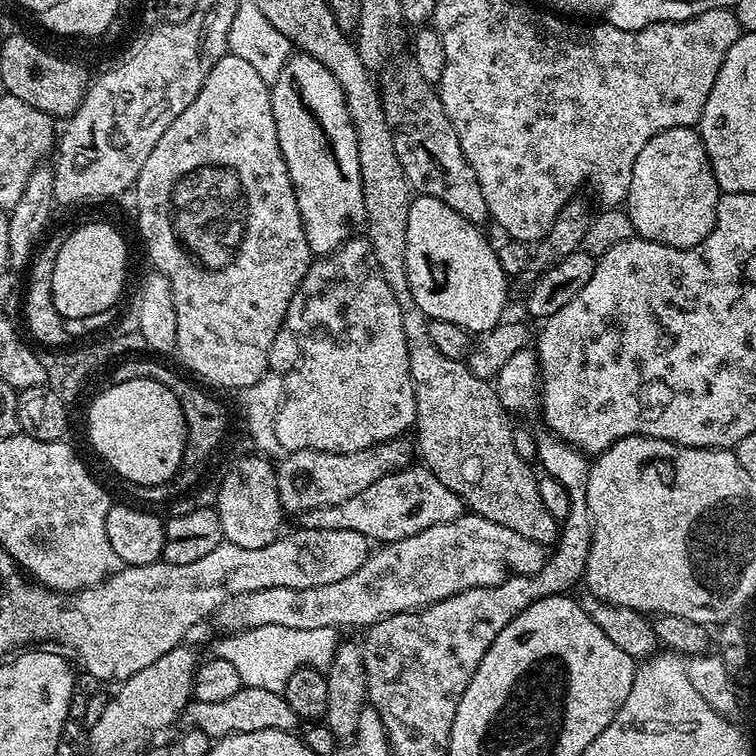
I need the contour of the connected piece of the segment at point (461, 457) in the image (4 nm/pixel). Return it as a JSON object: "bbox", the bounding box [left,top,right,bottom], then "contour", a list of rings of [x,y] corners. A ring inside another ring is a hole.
{"bbox":[406,346,558,546],"contour":[[[406,346],[406,354],[410,366],[410,378],[416,391],[416,422],[414,425],[416,436],[414,435],[414,444],[418,449],[419,459],[420,456],[424,459],[421,460],[423,467],[429,468],[434,474],[434,478],[438,478],[438,482],[442,482],[442,486],[450,486],[450,490],[454,490],[454,494],[458,494],[475,515],[486,518],[490,522],[498,522],[498,526],[506,526],[506,530],[514,530],[514,534],[522,534],[522,538],[530,538],[530,542],[535,544],[541,546],[555,545],[558,539],[558,521],[552,517],[550,510],[546,510],[546,506],[542,502],[542,494],[538,494],[538,476],[537,473],[532,473],[533,465],[529,461],[518,458],[518,450],[514,450],[513,417],[502,406],[495,387],[489,381],[478,378],[471,372],[465,361],[446,358],[446,354],[439,352],[438,346]]]}

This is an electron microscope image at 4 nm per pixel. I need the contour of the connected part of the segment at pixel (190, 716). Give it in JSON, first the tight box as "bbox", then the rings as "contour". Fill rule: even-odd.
{"bbox":[182,686,298,741],"contour":[[[258,686],[241,687],[238,694],[222,702],[202,702],[196,700],[188,703],[182,713],[183,723],[194,726],[195,731],[206,734],[213,741],[223,736],[234,734],[254,734],[258,730],[280,730],[295,733],[298,718],[286,702],[286,698],[274,690],[258,690]]]}

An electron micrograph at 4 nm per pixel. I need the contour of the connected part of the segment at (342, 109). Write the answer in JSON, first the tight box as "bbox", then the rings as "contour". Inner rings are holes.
{"bbox":[289,51,362,188],"contour":[[[301,51],[293,53],[289,57],[289,63],[296,68],[295,86],[302,96],[302,100],[306,102],[307,108],[318,119],[322,130],[325,130],[327,140],[330,142],[332,153],[335,156],[335,162],[341,167],[342,174],[356,176],[356,188],[362,188],[357,131],[354,130],[353,119],[350,118],[345,92],[342,90],[341,84],[334,78],[330,70],[312,55],[307,55]],[[312,68],[320,68],[320,72],[324,72],[324,80],[320,80],[320,76],[316,76],[316,72],[312,72]]]}

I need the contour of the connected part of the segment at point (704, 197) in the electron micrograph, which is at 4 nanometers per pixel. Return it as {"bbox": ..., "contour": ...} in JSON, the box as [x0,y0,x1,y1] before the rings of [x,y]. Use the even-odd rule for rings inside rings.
{"bbox":[626,127,721,248],"contour":[[[695,127],[671,128],[650,138],[638,153],[626,210],[639,239],[671,248],[693,248],[714,230],[721,195],[699,131]]]}

